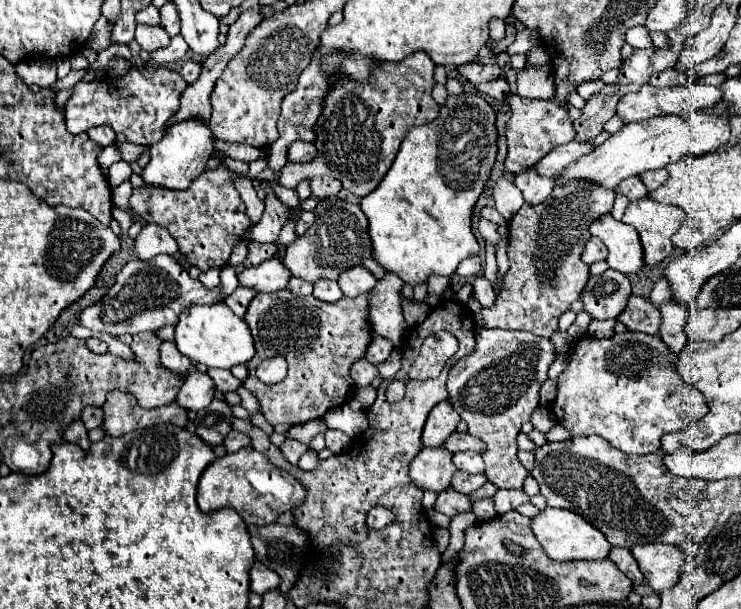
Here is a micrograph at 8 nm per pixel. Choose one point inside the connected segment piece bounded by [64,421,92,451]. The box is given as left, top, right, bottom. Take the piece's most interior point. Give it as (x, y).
(76, 433)

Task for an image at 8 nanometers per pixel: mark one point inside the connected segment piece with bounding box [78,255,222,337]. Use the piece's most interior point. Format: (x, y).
(148, 295)

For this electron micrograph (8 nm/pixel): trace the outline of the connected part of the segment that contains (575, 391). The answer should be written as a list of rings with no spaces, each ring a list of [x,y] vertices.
[[[626,331],[622,335],[612,335],[608,339],[582,337],[570,355],[566,371],[558,377],[558,397],[552,411],[562,427],[566,427],[574,437],[580,435],[600,435],[610,441],[612,447],[624,453],[654,453],[660,447],[660,437],[664,433],[674,433],[690,423],[698,423],[706,413],[708,405],[704,395],[688,387],[680,373],[676,371],[678,355],[662,341],[660,335],[642,335],[642,331]]]

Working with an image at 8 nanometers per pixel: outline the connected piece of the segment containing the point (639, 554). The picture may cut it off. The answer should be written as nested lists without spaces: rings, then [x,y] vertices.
[[[650,543],[650,545],[636,545],[630,549],[636,557],[640,571],[648,579],[654,591],[664,591],[674,587],[680,579],[680,571],[688,561],[682,547],[664,545],[664,543]]]

